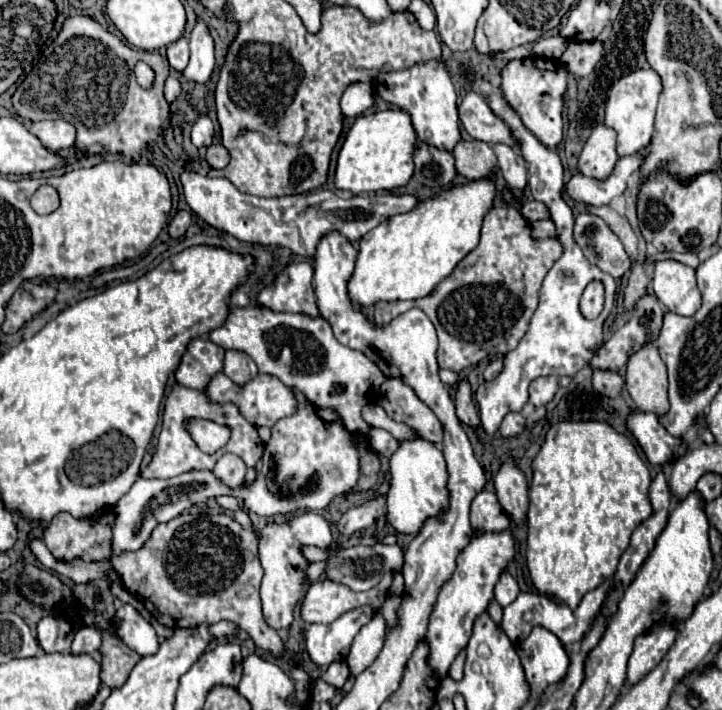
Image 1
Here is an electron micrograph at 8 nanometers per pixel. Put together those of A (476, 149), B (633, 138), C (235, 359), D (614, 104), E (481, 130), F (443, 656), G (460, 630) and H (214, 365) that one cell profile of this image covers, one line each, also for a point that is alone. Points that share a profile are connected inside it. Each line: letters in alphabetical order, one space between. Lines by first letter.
A
B D
C
E
F G
H

